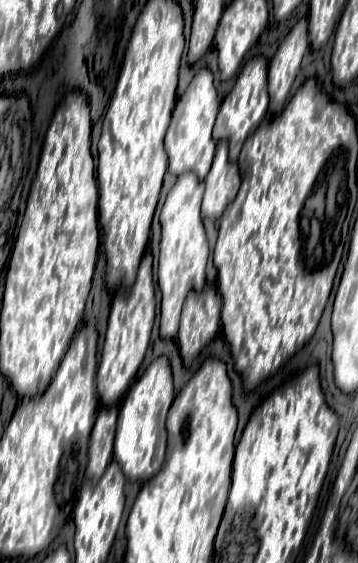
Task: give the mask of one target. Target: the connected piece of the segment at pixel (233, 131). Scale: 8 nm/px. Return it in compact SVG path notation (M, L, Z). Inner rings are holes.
M253 56L239 70L231 92L225 96L225 100L219 108L215 128L213 128L213 138L215 140L225 138L229 142L229 158L233 162L237 162L237 156L239 156L239 150L241 150L245 138L263 120L263 116L267 112L267 104L269 104L269 96L267 96L267 60L263 56Z

